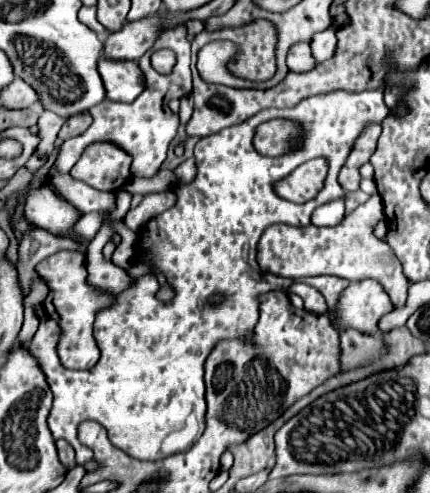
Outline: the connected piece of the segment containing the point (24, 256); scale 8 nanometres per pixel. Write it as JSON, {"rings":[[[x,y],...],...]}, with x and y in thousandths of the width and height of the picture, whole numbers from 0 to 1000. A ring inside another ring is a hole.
{"rings":[[[70,452],[70,469],[60,469],[60,477],[47,481],[42,489],[42,574],[51,586],[51,606],[65,602],[65,594],[74,590],[74,570],[88,566],[84,554],[84,538],[116,521],[121,513],[144,507],[202,511],[202,495],[181,497],[163,485],[144,485],[144,481],[126,481],[112,469],[98,469],[93,460],[79,460],[79,452]]]}

